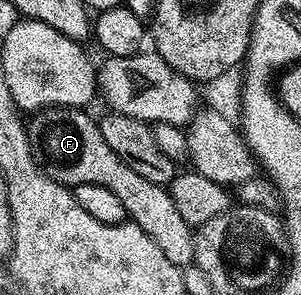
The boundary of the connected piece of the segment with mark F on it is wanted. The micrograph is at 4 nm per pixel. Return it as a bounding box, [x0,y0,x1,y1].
[30,108,194,268]

